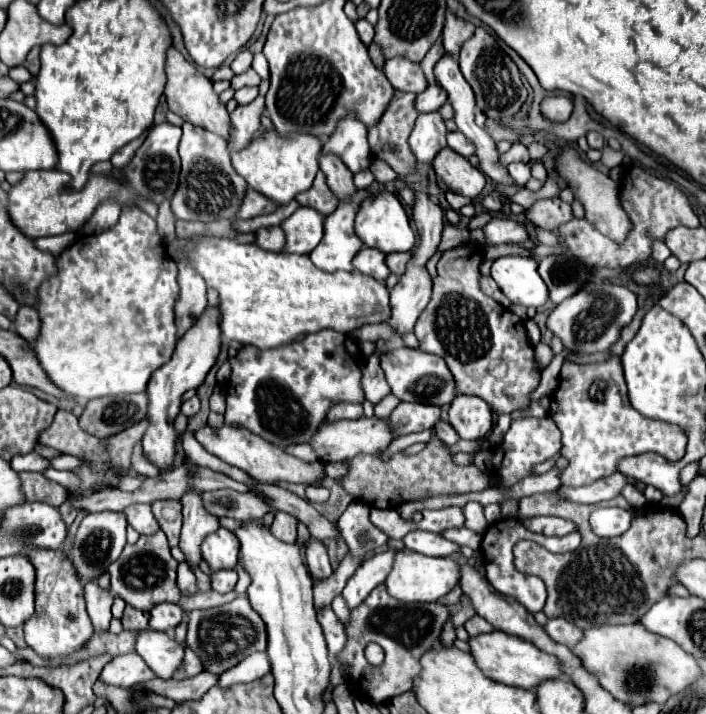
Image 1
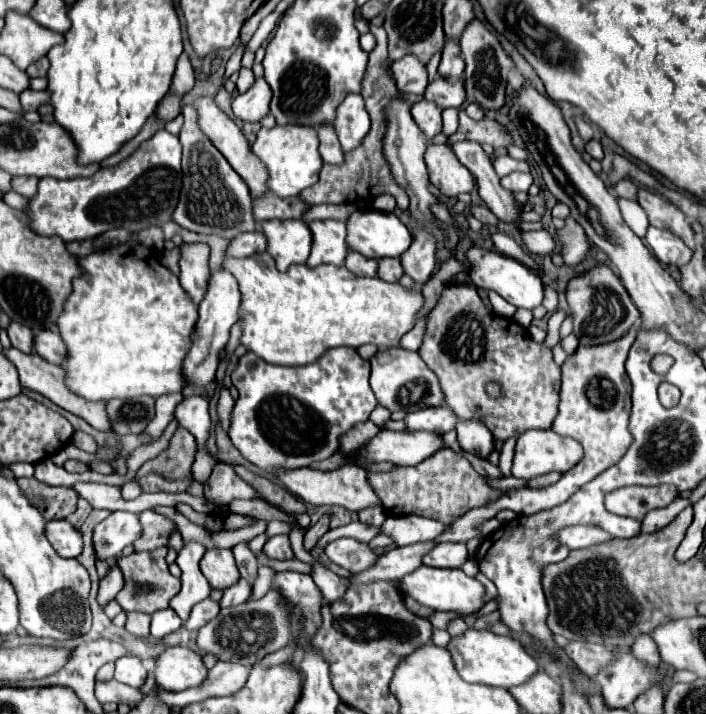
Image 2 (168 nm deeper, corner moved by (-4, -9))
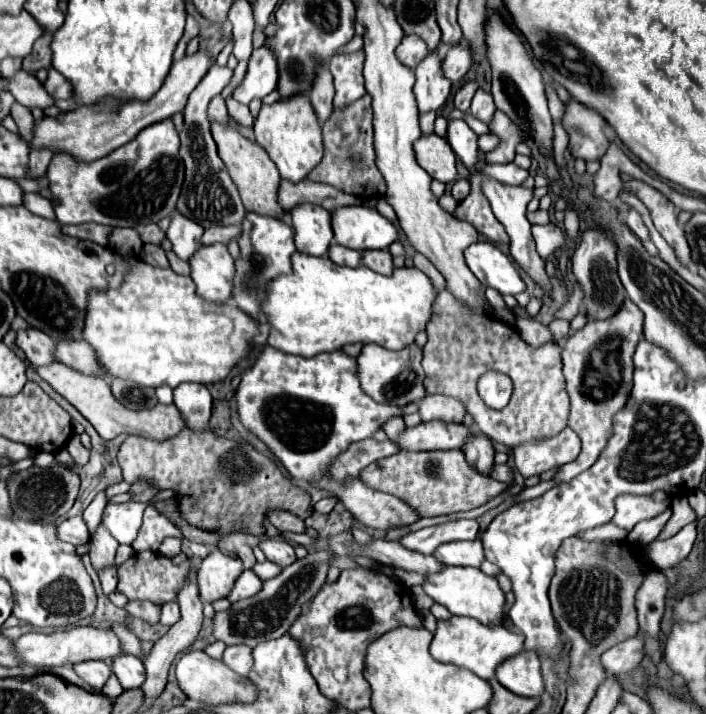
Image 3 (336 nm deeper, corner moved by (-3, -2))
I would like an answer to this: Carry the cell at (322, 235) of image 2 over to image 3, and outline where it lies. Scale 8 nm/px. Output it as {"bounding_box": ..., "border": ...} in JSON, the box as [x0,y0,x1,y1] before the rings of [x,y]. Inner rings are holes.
{"bounding_box":[289,204,333,256],"border":[[[299,204],[289,214],[293,214],[291,226],[295,230],[297,250],[311,256],[325,256],[333,240],[331,214],[315,204]]]}

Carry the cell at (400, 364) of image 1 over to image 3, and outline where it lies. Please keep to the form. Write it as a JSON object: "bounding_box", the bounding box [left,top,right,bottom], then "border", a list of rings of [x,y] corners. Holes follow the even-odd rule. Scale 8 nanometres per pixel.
{"bounding_box":[357,344,425,406],"border":[[[365,344],[361,354],[357,356],[357,376],[363,392],[367,392],[367,396],[377,402],[405,406],[409,402],[419,402],[425,396],[425,372],[421,368],[421,348],[417,344],[411,344],[399,352],[385,350],[377,344]]]}

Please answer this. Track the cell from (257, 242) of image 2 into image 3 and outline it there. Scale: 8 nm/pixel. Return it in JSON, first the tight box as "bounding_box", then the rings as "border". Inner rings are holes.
{"bounding_box":[201,226,239,244],"border":[[[213,226],[213,228],[207,228],[203,232],[201,244],[229,242],[231,238],[239,238],[239,226]]]}

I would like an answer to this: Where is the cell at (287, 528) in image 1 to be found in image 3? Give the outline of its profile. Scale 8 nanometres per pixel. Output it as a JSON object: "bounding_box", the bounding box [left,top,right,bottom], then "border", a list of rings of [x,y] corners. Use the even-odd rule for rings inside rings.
{"bounding_box":[259,538,297,568],"border":[[[265,538],[259,544],[259,548],[267,556],[267,560],[275,562],[281,568],[285,568],[285,566],[289,566],[289,564],[293,564],[297,560],[293,546],[289,542],[285,542],[285,540],[281,540],[281,538]]]}

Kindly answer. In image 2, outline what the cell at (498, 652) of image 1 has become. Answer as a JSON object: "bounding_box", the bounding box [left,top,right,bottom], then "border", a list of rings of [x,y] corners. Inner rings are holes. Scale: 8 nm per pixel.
{"bounding_box":[448,629,538,689],"border":[[[468,629],[462,637],[450,641],[448,651],[452,651],[452,659],[456,659],[456,669],[460,677],[468,683],[482,683],[490,687],[510,689],[516,685],[524,685],[538,673],[538,661],[512,637],[498,637],[490,631]]]}

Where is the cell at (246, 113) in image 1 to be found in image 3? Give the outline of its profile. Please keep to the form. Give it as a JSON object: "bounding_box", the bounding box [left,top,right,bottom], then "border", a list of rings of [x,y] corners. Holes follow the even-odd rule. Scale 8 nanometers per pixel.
{"bounding_box":[233,44,277,104],"border":[[[263,44],[261,48],[253,50],[247,76],[243,84],[233,92],[233,98],[243,104],[249,104],[253,98],[265,98],[271,90],[277,88],[277,80],[277,58],[273,50],[267,44]]]}

